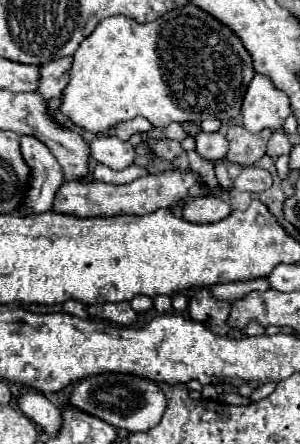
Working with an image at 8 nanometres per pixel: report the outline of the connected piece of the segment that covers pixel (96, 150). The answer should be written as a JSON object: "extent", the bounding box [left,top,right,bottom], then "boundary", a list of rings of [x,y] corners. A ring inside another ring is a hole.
{"extent":[90,135,136,171],"boundary":[[[116,135],[96,137],[90,143],[90,153],[98,163],[108,165],[110,169],[116,169],[116,171],[130,167],[136,157],[134,147],[128,141],[120,141]]]}

